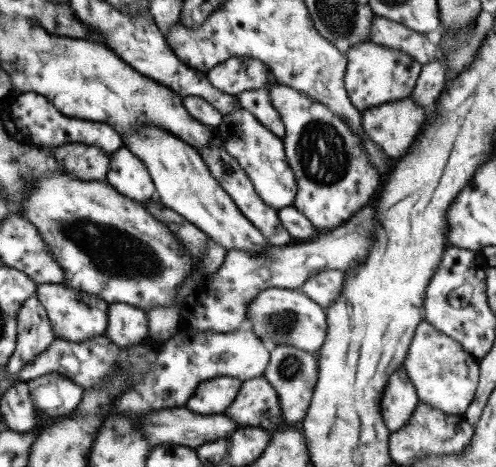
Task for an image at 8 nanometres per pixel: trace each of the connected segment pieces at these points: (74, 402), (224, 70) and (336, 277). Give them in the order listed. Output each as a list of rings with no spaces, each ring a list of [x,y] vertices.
[[[57,372],[30,379],[27,384],[36,411],[48,417],[70,416],[80,405],[85,391],[70,377]]]
[[[244,56],[228,58],[206,74],[214,88],[231,95],[267,88],[270,78],[273,78],[266,64]]]
[[[339,270],[319,272],[317,275],[310,276],[300,290],[326,310],[328,305],[340,295],[344,285],[344,275],[346,272]]]

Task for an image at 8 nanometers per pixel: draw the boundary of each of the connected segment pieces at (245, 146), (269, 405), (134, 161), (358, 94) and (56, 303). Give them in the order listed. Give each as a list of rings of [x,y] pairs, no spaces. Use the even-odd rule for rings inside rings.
[[[238,108],[232,114],[223,116],[224,149],[233,156],[246,171],[252,181],[258,197],[276,210],[293,205],[297,196],[297,184],[294,171],[285,156],[285,148],[276,134],[262,126],[248,110]]]
[[[264,376],[246,380],[242,384],[225,416],[230,416],[236,423],[252,424],[252,427],[264,430],[281,428],[284,424],[277,392]]]
[[[123,146],[110,155],[110,170],[105,181],[137,203],[145,204],[156,195],[155,184],[146,165]]]
[[[370,40],[352,45],[346,56],[345,89],[350,102],[361,112],[370,107],[410,97],[423,66],[398,49]]]
[[[44,283],[37,285],[34,296],[46,309],[54,336],[58,335],[72,343],[81,343],[86,339],[102,335],[106,330],[109,304],[96,295],[66,287],[65,284]]]

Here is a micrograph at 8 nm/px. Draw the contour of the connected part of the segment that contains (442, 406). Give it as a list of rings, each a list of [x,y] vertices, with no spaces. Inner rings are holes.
[[[426,320],[416,327],[402,367],[416,388],[419,403],[448,415],[466,413],[478,388],[479,360]]]

